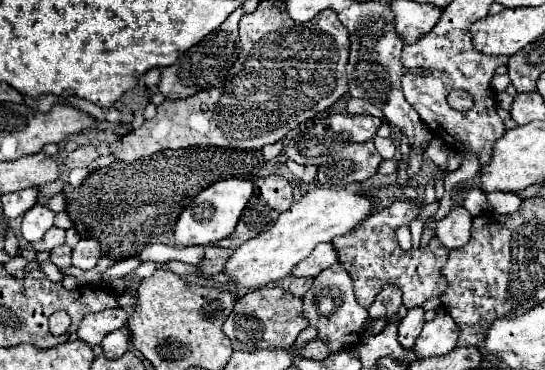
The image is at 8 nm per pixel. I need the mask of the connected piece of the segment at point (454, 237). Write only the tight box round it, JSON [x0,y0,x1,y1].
[436,206,472,250]

